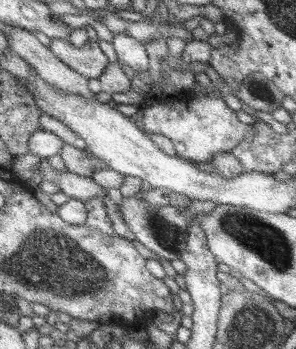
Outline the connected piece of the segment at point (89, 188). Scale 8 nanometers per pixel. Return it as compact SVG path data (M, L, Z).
M42 159L39 165L44 175L42 180L56 182L60 186L60 191L72 199L88 202L95 198L104 199L106 196L106 189L93 177L80 176L70 170L65 173L56 172L48 159Z

